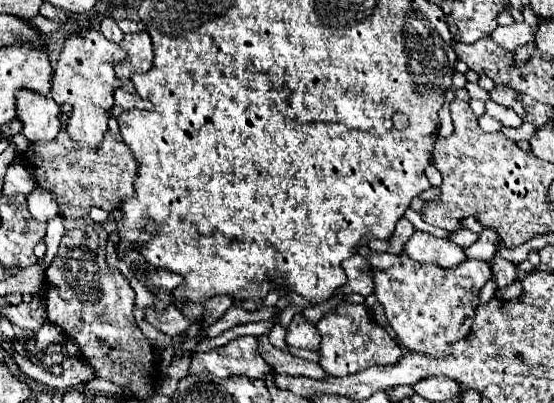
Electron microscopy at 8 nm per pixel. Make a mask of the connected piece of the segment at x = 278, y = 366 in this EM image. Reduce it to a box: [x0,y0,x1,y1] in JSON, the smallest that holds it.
[257,335,327,379]

